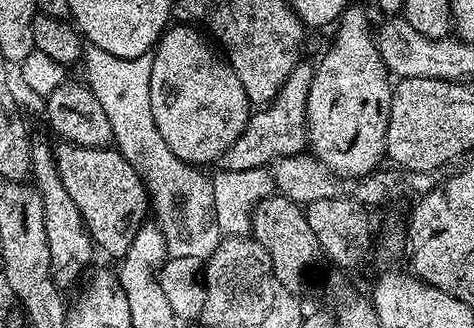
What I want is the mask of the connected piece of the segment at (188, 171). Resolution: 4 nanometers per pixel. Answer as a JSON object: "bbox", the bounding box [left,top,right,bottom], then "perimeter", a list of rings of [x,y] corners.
{"bbox":[81,46,201,189],"perimeter":[[[88,46],[82,56],[81,68],[83,67],[85,75],[84,82],[106,112],[114,146],[134,167],[147,189],[161,187],[163,181],[197,181],[197,174],[201,169],[179,160],[155,127],[150,101],[152,62],[153,56],[150,52],[136,56],[135,59],[120,59],[107,51]]]}

